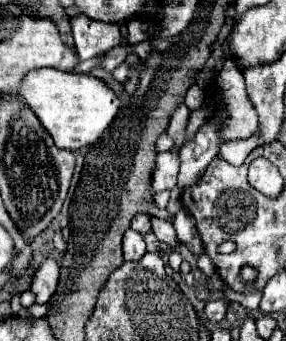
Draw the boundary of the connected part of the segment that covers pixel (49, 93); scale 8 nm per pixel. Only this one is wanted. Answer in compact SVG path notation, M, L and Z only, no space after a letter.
M54 68L28 72L18 90L18 98L36 112L42 126L52 134L56 146L66 150L78 150L98 142L120 110L118 94L102 78Z

